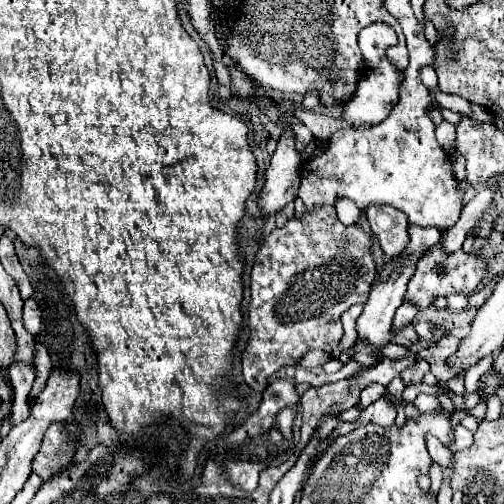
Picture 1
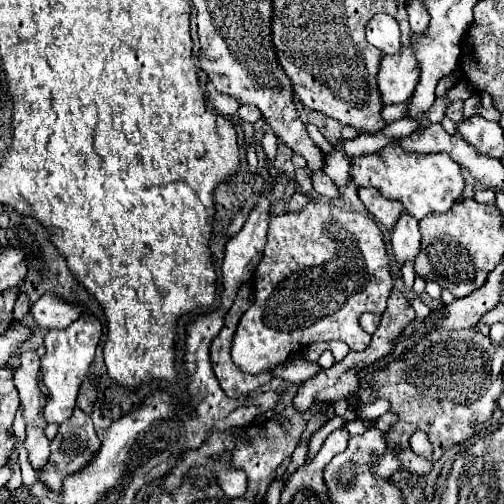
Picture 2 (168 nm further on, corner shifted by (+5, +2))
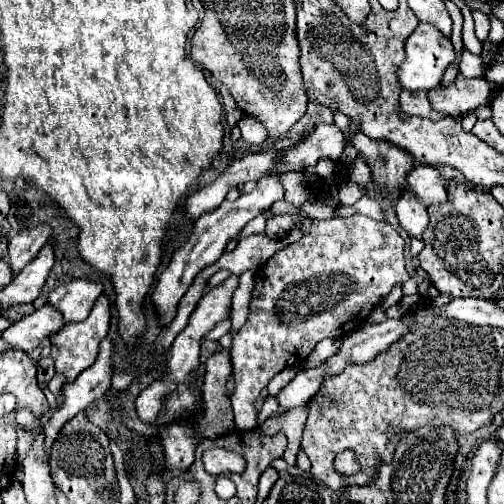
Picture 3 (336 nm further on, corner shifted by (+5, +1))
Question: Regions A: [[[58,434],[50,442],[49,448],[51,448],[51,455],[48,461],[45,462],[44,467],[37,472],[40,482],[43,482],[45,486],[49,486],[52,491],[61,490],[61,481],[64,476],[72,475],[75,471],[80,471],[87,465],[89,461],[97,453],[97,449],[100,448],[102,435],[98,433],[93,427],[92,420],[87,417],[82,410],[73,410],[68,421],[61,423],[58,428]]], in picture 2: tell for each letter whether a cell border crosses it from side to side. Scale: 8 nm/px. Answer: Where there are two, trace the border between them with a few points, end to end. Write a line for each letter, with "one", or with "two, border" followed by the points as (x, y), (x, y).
A: one

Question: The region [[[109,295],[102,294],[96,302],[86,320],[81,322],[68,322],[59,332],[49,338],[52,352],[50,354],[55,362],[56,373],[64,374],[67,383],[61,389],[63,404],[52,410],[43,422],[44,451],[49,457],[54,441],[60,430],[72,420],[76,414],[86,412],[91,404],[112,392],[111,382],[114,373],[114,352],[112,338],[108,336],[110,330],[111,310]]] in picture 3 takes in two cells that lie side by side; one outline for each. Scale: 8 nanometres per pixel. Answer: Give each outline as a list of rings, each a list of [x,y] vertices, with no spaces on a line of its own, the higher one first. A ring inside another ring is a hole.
[[[102,294],[96,302],[86,320],[81,322],[68,322],[59,332],[51,335],[49,338],[52,352],[50,354],[55,362],[56,373],[64,374],[67,382],[72,382],[80,375],[94,365],[98,359],[99,345],[107,336],[110,330],[111,310],[109,295]]]
[[[108,335],[105,336],[104,339],[102,339],[102,342],[100,342],[98,359],[94,362],[94,365],[87,370],[84,370],[84,372],[81,372],[75,380],[65,383],[62,387],[61,395],[64,403],[62,406],[52,410],[43,422],[44,451],[47,458],[51,453],[54,441],[56,441],[60,430],[66,422],[72,420],[76,414],[86,412],[88,407],[91,407],[91,404],[96,403],[97,400],[108,396],[108,394],[110,394],[108,393],[108,390],[112,392],[111,382],[114,373],[114,362],[112,361],[114,347],[112,344],[112,338]]]

